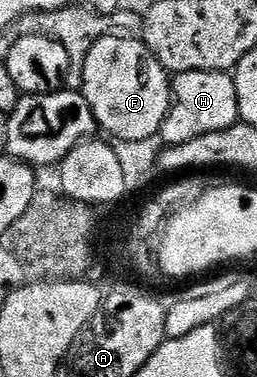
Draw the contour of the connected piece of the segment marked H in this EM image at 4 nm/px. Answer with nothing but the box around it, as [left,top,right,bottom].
[160,71,239,146]

